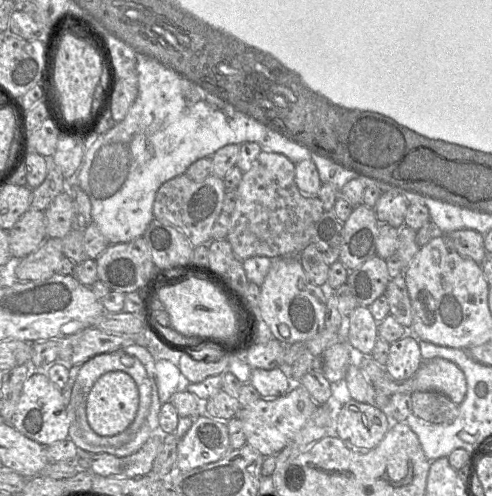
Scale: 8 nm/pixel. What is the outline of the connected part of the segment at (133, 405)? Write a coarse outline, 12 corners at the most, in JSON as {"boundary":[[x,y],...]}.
{"boundary":[[122,371],[92,386],[86,416],[99,436],[134,421],[138,388]]}

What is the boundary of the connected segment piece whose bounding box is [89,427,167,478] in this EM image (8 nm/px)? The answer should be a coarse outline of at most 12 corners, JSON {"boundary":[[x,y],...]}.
{"boundary":[[159,427],[135,453],[92,454],[89,470],[137,478],[152,470],[167,434]]}

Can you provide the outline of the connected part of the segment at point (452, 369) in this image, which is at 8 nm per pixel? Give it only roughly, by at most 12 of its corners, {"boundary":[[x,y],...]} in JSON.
{"boundary":[[433,358],[412,376],[415,392],[438,392],[459,405],[466,378],[454,363]]}

